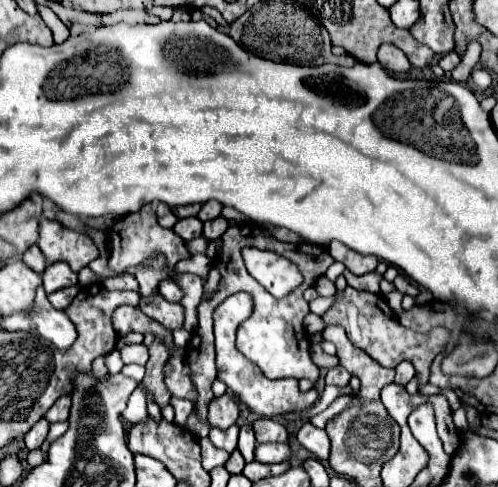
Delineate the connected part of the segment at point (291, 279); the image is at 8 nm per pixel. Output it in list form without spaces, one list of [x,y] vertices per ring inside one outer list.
[[[245,247],[241,253],[247,272],[275,298],[287,296],[303,282],[299,268],[275,252]]]

